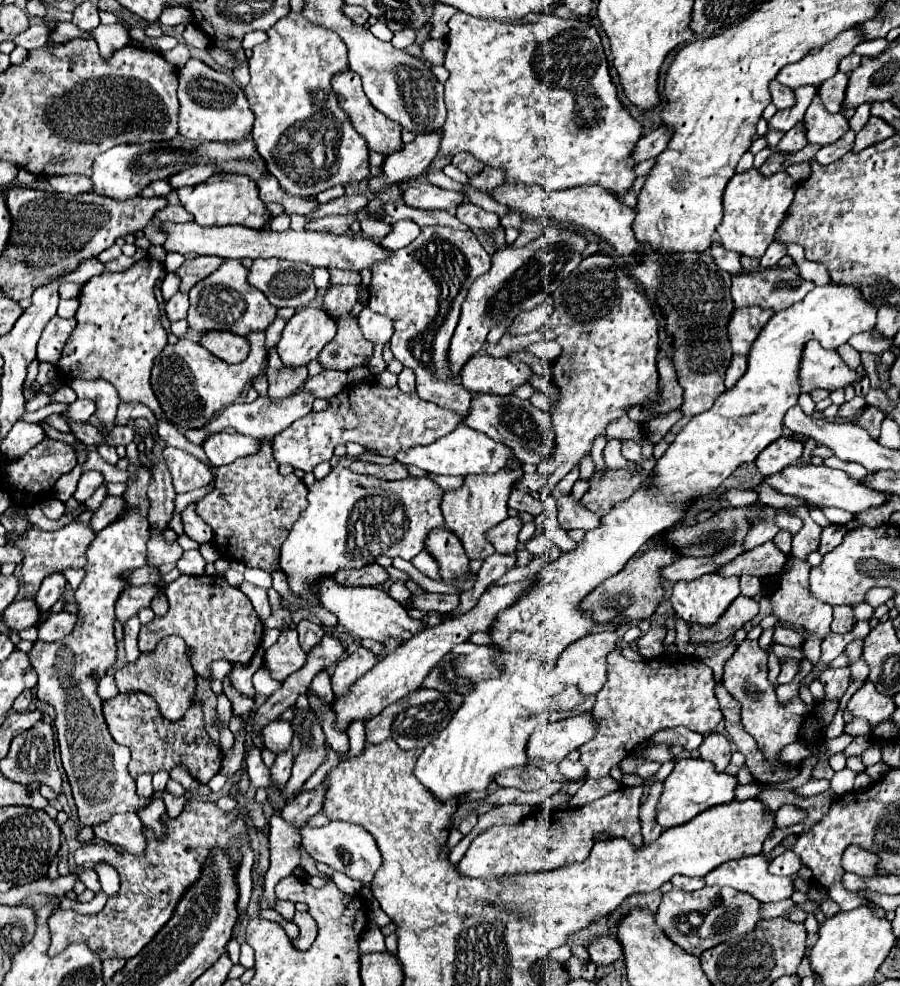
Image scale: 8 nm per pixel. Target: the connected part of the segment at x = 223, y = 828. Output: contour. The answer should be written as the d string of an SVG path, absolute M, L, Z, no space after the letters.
M192 800L184 806L182 814L172 820L164 816L168 824L168 834L162 842L156 842L154 834L144 828L148 838L148 848L142 858L128 854L122 848L106 848L106 846L80 846L74 852L77 865L92 861L108 862L120 874L120 892L118 896L106 902L106 908L96 916L80 916L72 910L56 908L48 918L50 930L50 948L48 956L60 954L72 942L84 942L92 954L100 960L106 958L132 958L136 956L154 936L156 932L170 920L178 900L192 886L198 876L202 862L208 858L212 846L220 846L226 850L236 862L242 860L240 844L248 842L248 830L236 810L222 812L213 802Z

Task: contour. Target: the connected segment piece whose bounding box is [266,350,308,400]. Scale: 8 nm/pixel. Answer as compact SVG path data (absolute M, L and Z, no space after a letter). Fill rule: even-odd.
M272 350L270 358L268 358L266 376L268 376L268 398L280 400L280 398L286 398L288 394L296 394L296 390L308 378L308 370L306 370L306 366L284 368L280 364L276 350Z

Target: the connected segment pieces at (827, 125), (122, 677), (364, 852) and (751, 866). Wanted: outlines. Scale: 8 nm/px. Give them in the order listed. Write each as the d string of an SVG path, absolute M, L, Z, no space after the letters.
M818 96L808 106L804 122L806 122L804 126L806 126L808 142L818 146L838 140L848 130L848 120L844 118L844 114L830 114L828 110L824 110Z
M168 636L162 638L156 646L156 650L152 650L146 656L138 658L136 662L128 662L126 666L122 666L120 670L116 670L114 674L120 692L146 692L150 694L160 708L160 714L172 722L180 720L186 710L192 706L194 698L196 698L196 672L192 670L192 664L186 658L186 644L182 638L176 636Z
M332 820L326 826L304 826L300 830L302 836L302 848L318 862L328 864L330 868L334 868L336 872L342 872L354 880L360 880L364 886L368 886L376 874L376 870L382 864L382 856L378 852L378 846L372 838L370 832L366 832L364 828L350 824L350 822L342 822L342 820Z
M764 852L720 864L716 870L710 870L704 876L704 884L730 886L734 890L752 894L760 902L778 902L790 898L794 892L792 878L774 876L768 872L768 856Z

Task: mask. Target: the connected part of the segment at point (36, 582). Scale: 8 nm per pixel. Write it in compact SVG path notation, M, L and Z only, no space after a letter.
M72 522L56 532L44 532L36 526L32 526L28 532L24 532L26 536L18 538L14 542L16 548L20 548L20 552L24 554L22 560L22 586L30 596L36 596L42 580L52 574L52 572L62 572L66 568L84 568L86 564L86 548L92 542L92 538L96 536L94 530L90 528L90 524L82 524L82 522Z

